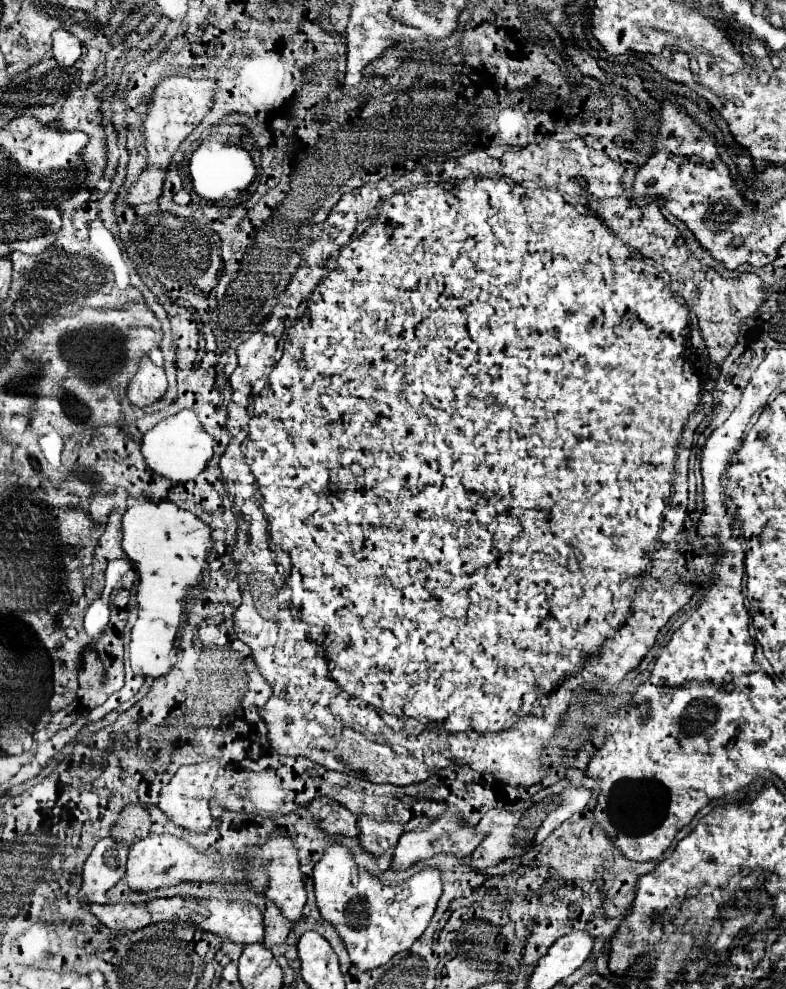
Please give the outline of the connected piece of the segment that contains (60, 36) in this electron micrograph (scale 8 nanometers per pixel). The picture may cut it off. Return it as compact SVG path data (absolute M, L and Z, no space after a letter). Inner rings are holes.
M64 29L52 33L52 57L60 67L72 67L82 55L82 43Z

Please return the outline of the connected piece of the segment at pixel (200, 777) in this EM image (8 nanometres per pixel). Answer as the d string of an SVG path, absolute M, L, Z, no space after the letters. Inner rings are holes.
M214 759L202 761L202 763L192 763L192 765L182 765L176 775L170 779L168 785L162 787L160 791L160 803L158 807L178 825L190 829L190 831L208 831L212 823L212 815L208 809L208 799L212 791L212 783L216 779L218 763Z

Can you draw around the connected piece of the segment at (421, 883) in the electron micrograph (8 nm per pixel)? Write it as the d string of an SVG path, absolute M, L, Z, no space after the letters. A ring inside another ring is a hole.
M332 843L324 849L322 859L314 865L314 893L322 917L328 919L344 939L352 963L366 971L388 963L392 955L406 951L424 933L442 895L442 871L440 867L424 867L402 885L384 885L376 875L356 863L354 853L346 845Z

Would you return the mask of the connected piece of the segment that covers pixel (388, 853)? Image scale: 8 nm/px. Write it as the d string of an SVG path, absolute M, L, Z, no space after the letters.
M368 815L358 817L358 829L360 829L360 843L366 851L370 851L372 855L378 857L378 867L380 871L386 871L392 863L394 857L394 849L396 843L402 835L402 827L400 821L376 821L376 819L368 819Z

